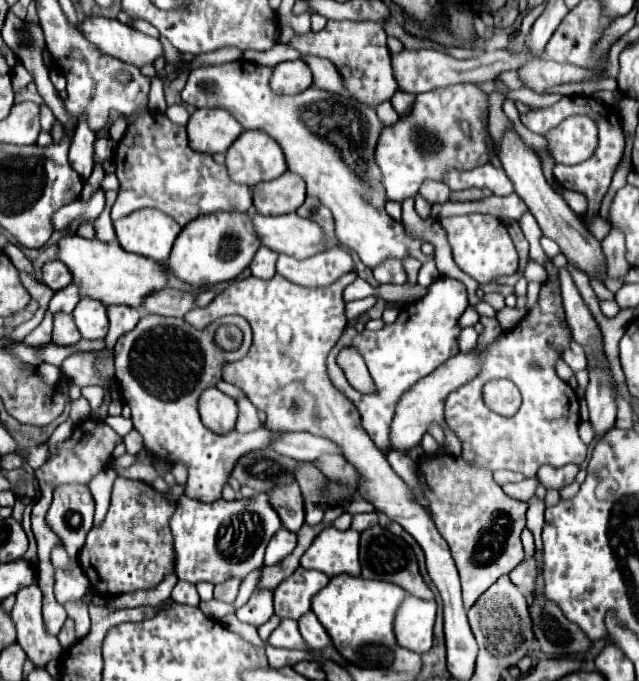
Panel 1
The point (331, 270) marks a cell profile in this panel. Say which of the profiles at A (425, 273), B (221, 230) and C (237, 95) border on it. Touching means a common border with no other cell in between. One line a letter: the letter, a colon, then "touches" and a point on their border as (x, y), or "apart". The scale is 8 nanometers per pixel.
A: apart
B: apart
C: touches (345, 248)

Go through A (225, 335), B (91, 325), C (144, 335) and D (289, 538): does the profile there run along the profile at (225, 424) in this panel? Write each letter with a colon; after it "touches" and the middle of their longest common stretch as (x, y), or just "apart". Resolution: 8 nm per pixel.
A: apart
B: apart
C: touches (201, 418)
D: apart

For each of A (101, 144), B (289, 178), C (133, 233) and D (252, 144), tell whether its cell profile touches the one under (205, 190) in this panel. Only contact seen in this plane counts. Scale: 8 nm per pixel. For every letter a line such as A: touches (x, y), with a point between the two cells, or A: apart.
A: touches (114, 150)
B: touches (252, 199)
C: touches (155, 209)
D: touches (233, 178)

